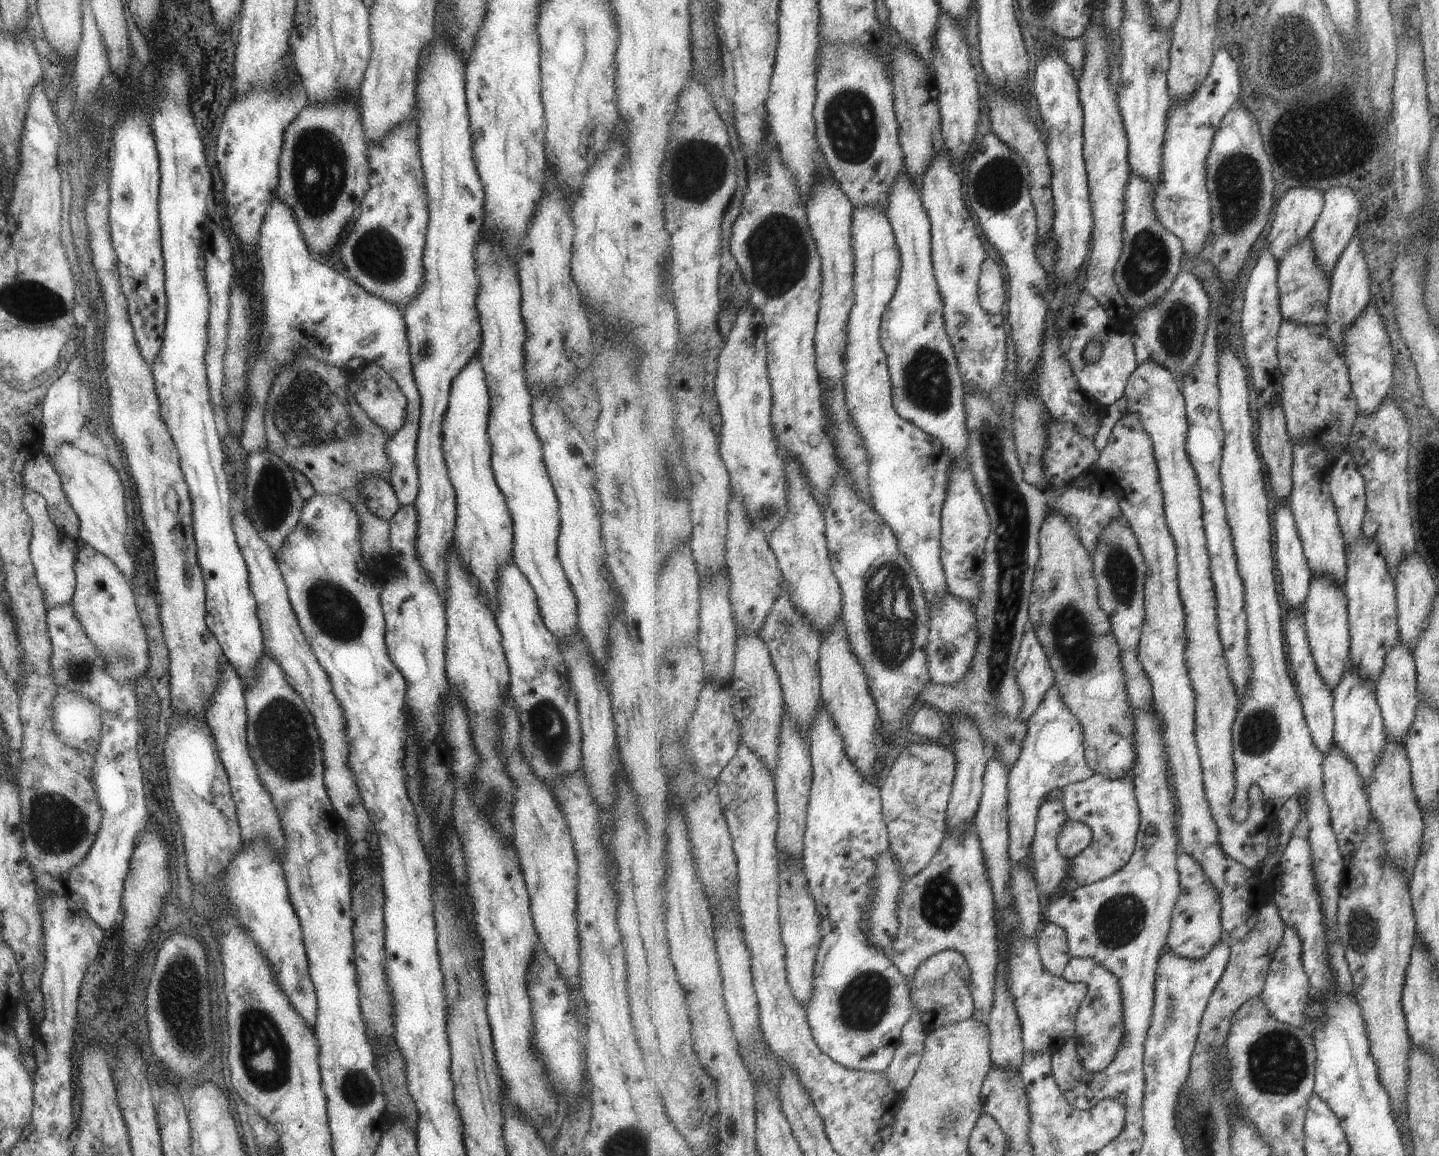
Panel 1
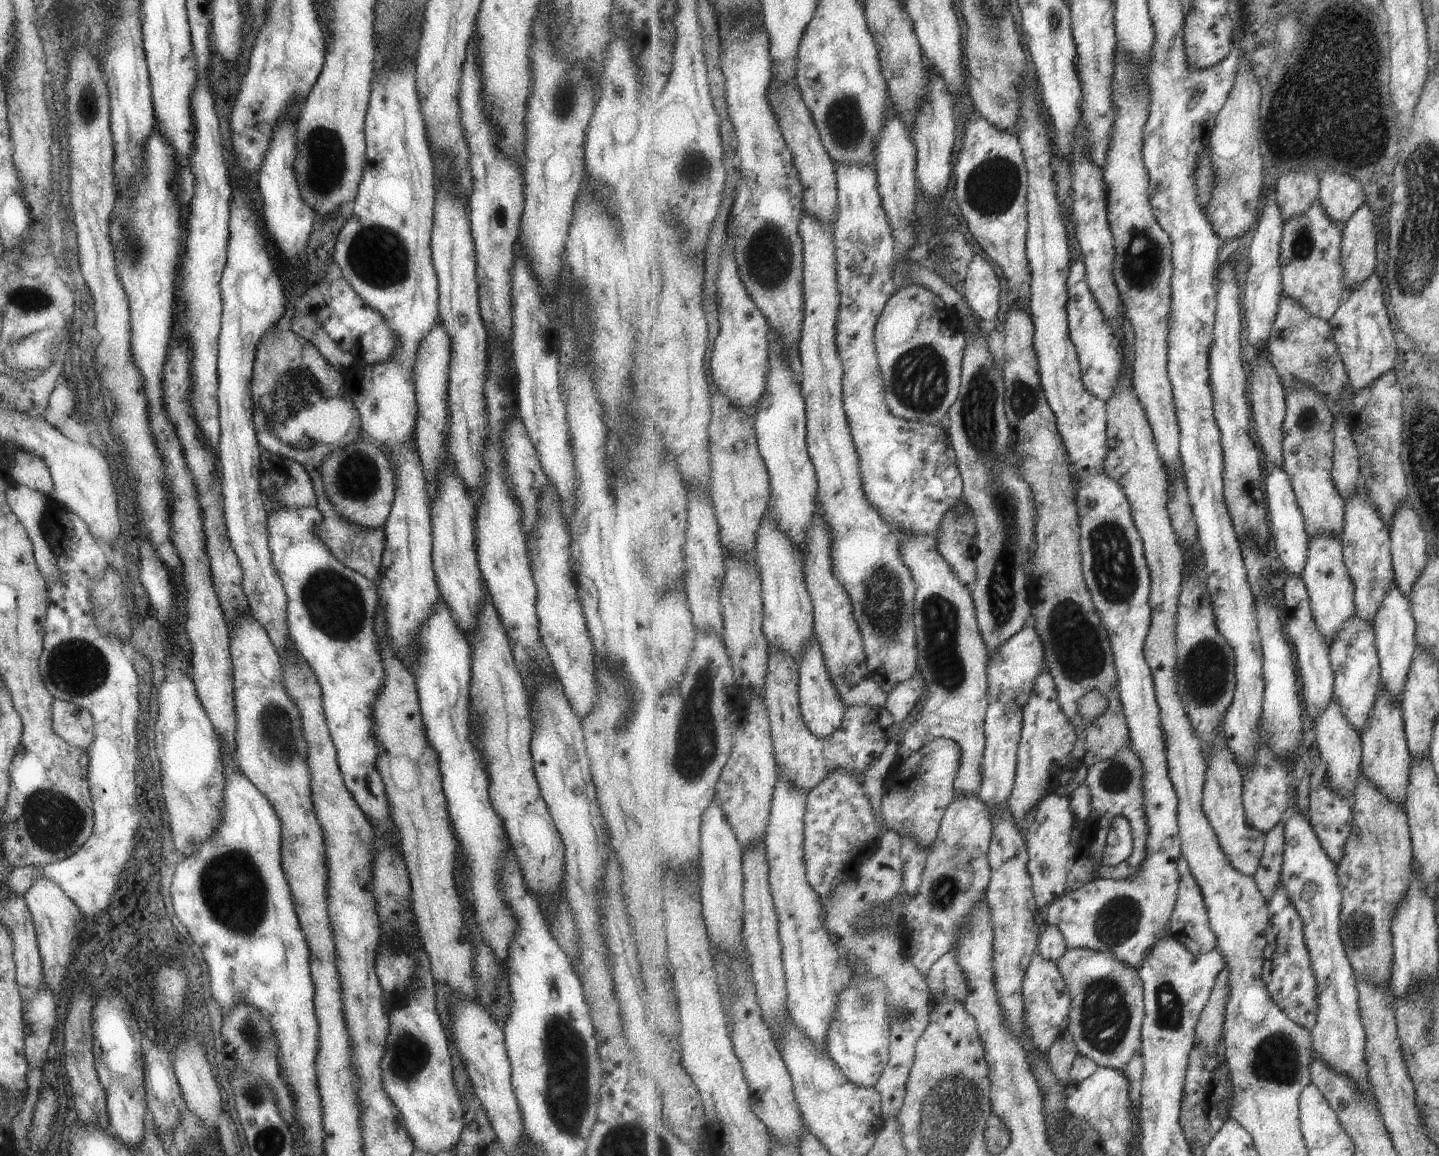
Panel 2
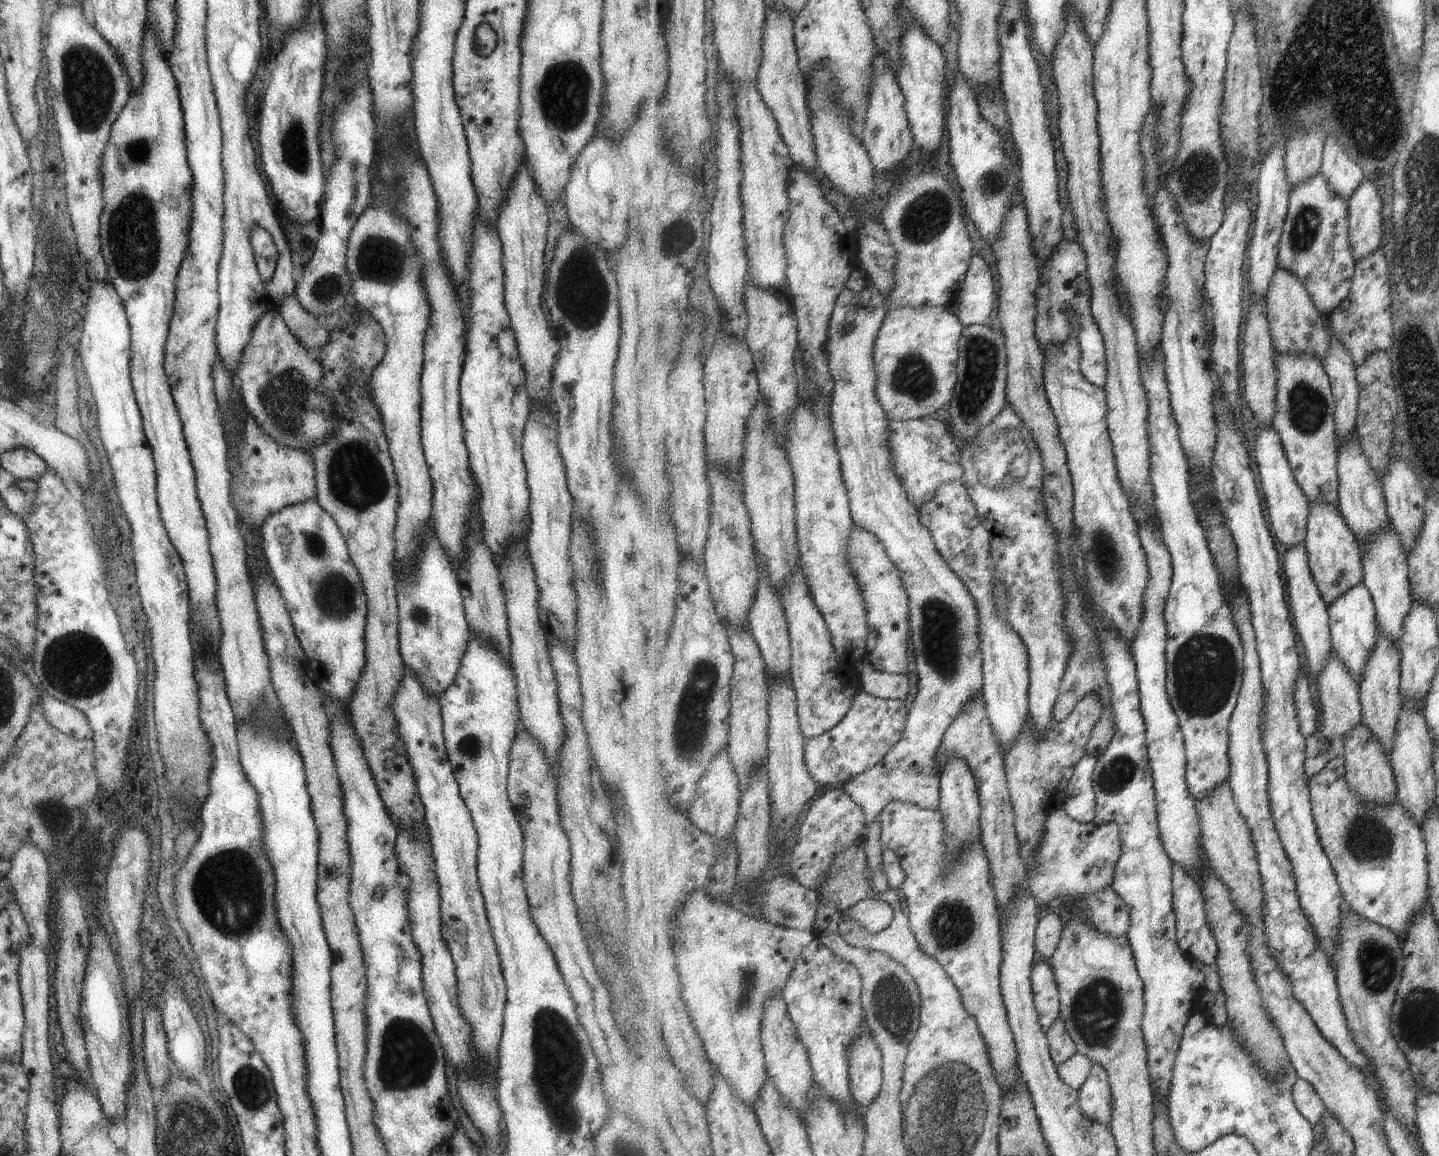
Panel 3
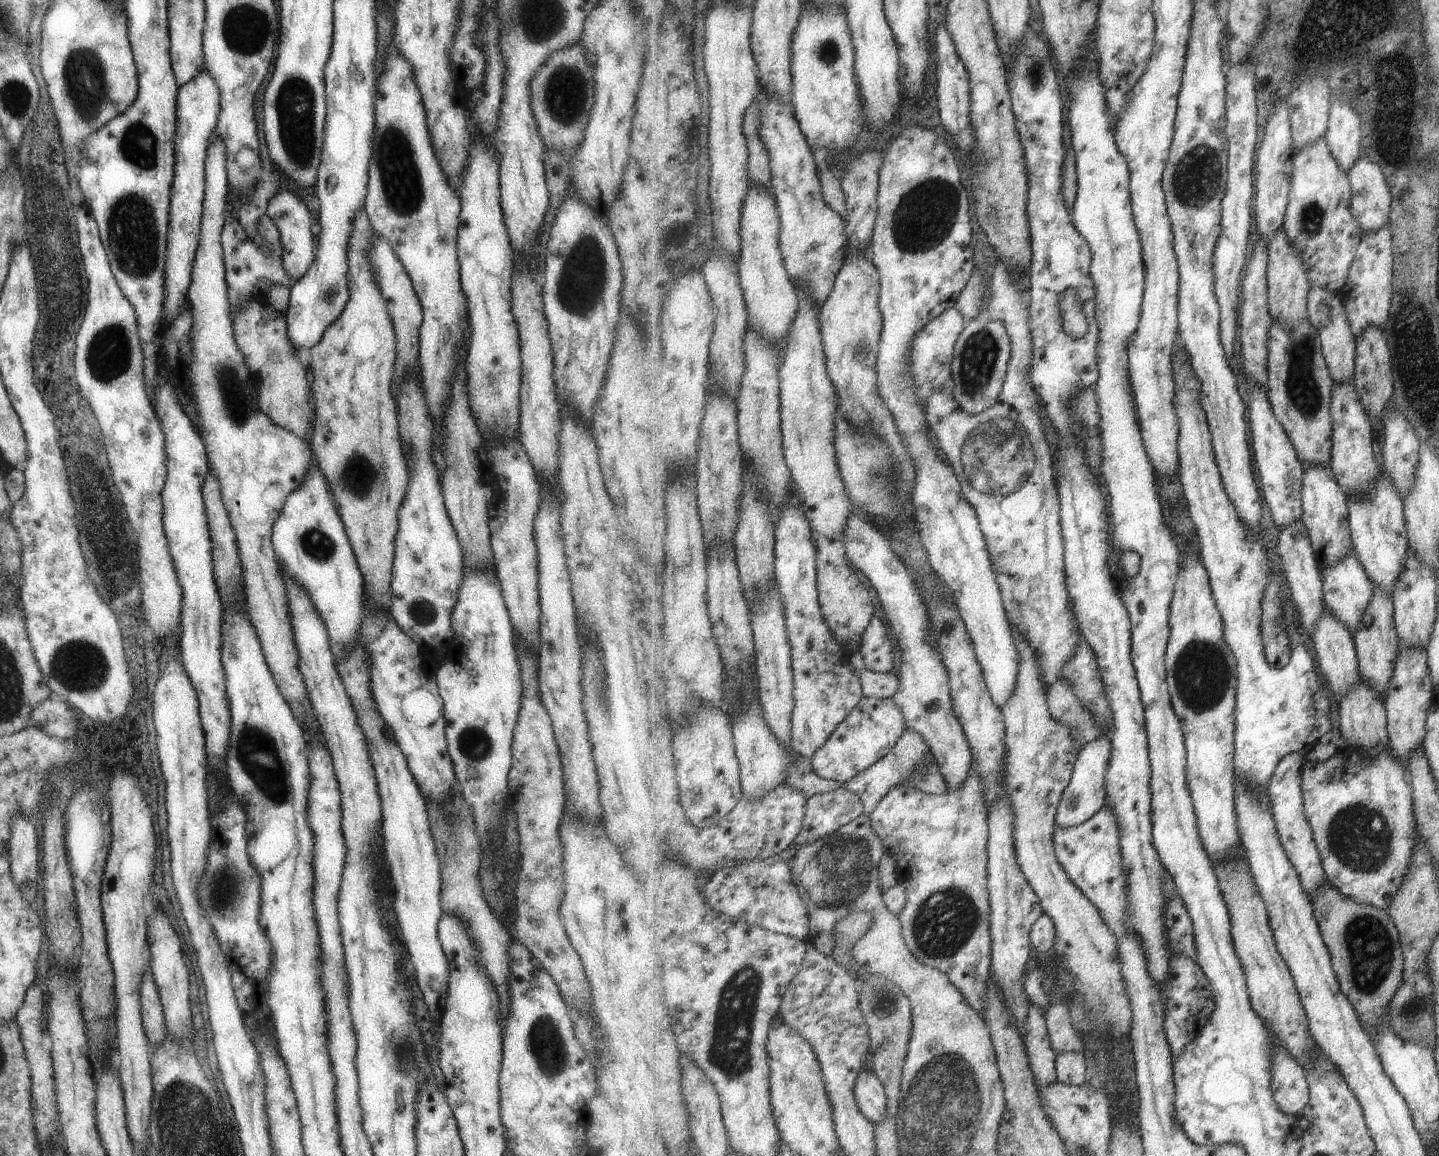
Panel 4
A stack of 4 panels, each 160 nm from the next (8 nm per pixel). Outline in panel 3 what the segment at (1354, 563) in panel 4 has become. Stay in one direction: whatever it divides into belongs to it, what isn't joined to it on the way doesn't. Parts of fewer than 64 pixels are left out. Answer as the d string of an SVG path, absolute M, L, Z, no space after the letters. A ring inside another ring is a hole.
M1365 583L1358 584L1348 594L1329 606L1329 612L1333 650L1337 650L1341 660L1347 664L1349 674L1353 674L1353 678L1361 682L1375 645L1378 643L1378 612L1374 596Z

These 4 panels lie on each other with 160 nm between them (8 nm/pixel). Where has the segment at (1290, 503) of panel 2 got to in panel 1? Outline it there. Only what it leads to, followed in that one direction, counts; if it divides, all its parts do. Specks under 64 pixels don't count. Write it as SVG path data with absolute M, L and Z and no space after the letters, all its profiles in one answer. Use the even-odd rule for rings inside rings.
M1281 501L1277 505L1275 517L1276 559L1278 560L1280 586L1283 591L1288 610L1304 608L1310 595L1310 584L1313 582L1314 572L1304 552L1302 538L1299 536L1298 524L1294 517L1289 501Z

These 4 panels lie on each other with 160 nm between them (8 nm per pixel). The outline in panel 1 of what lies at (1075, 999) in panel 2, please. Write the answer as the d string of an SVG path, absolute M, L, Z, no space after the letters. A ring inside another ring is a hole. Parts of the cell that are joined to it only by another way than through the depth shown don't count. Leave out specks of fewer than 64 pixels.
M1071 958L1063 977L1071 983L1085 983L1088 986L1086 999L1079 1009L1076 1020L1077 1052L1085 1070L1097 1073L1104 1071L1118 1054L1118 1048L1125 1038L1125 1008L1122 1003L1121 981L1094 958Z

